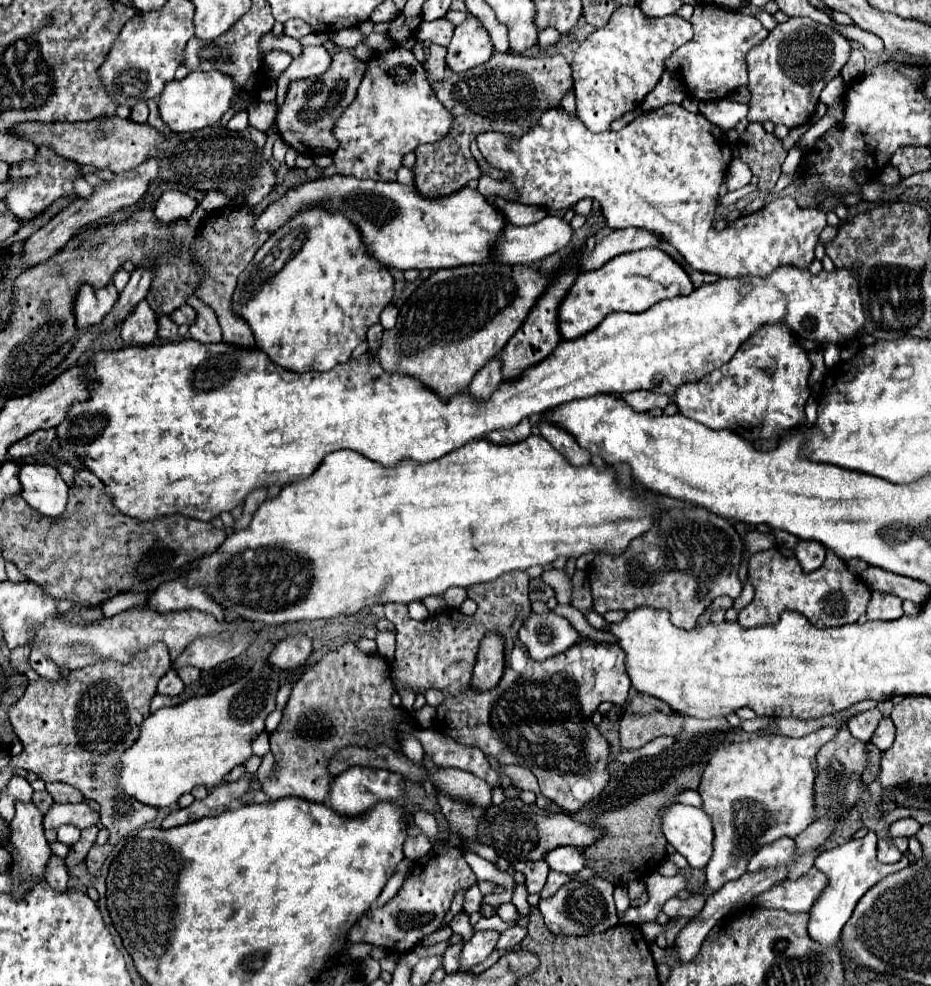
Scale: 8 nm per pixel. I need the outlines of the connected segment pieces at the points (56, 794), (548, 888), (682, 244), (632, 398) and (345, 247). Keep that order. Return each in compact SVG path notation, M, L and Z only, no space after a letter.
M51 782L51 784L47 784L47 792L49 792L49 794L53 796L53 800L59 802L59 804L77 804L77 802L83 800L83 796L81 796L79 790L75 790L75 788L69 786L69 784L61 784L61 782Z
M549 872L547 876L546 884L540 892L540 896L542 899L549 898L549 896L553 896L563 884L567 884L571 880L571 876L567 876L567 874L559 874L559 872Z
M665 104L657 110L643 112L619 132L589 132L579 116L567 114L563 108L549 108L541 114L537 124L523 136L509 136L501 132L481 132L477 146L491 168L505 172L521 204L533 204L549 210L567 210L581 198L595 198L605 214L609 228L645 228L661 236L677 248L693 270L709 272L719 278L741 276L771 276L781 266L797 266L807 270L815 260L815 246L819 240L819 208L799 208L793 198L777 198L759 212L741 216L725 230L713 228L713 216L719 190L731 162L731 146L727 134L711 124L705 116L685 110L681 104Z
M647 390L629 392L629 394L621 396L621 400L625 400L637 412L649 412L653 408L665 408L669 404L665 394L655 394L655 392L647 392Z
M309 208L309 212L301 212L301 216L295 216L293 220L289 220L285 228L279 228L277 232L273 232L273 236L257 250L253 262L239 276L239 284L233 294L233 310L241 318L245 318L245 322L253 330L257 346L265 350L275 364L279 364L285 370L293 370L293 372L307 372L307 370L325 372L325 370L331 370L335 364L351 358L351 352L365 340L367 328L379 322L379 314L391 302L391 298L393 298L393 276L383 264L377 264L377 260L373 260L373 256L365 252L365 244L361 244L361 234L357 232L357 228L353 228L353 224L349 224L349 220L341 216L341 212L331 214L331 212L325 212L325 208Z

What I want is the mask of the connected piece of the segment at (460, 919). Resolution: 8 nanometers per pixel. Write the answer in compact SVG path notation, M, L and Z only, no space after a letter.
M459 912L451 922L449 922L449 926L453 928L453 932L455 934L459 934L463 940L469 940L471 936L473 936L473 926L471 926L471 922L469 922L469 916L467 916L467 912Z

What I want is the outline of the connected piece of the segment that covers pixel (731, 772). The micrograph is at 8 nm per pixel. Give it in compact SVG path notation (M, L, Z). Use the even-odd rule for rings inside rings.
M837 726L819 728L803 738L771 734L751 742L723 744L709 754L709 764L699 784L703 810L711 816L715 832L713 856L705 868L707 886L703 896L693 896L689 900L667 900L661 910L669 918L697 914L709 894L747 872L751 856L761 846L783 836L797 838L813 822L813 784L817 774L811 768L811 762L815 760L819 748L833 740L835 734Z

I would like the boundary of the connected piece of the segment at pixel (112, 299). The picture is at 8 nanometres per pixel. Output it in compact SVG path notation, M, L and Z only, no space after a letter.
M89 284L81 286L77 290L77 300L73 302L73 314L77 320L77 328L85 330L95 322L101 322L103 316L113 308L117 302L119 292L113 284L107 284L105 288L93 288Z

